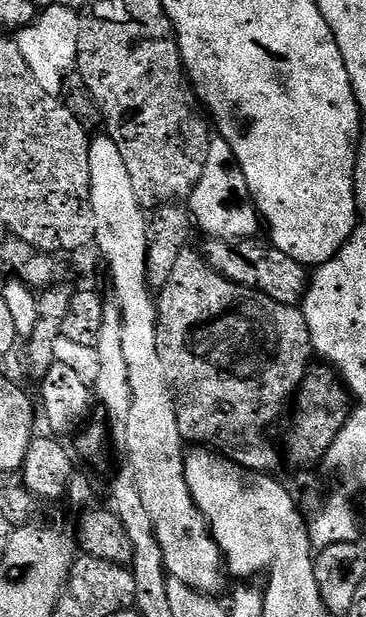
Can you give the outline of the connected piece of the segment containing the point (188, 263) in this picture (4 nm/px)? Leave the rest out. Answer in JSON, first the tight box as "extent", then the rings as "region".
{"extent":[157,249,313,472],"region":[[[188,249],[177,257],[169,281],[157,295],[159,328],[157,353],[165,369],[167,386],[175,402],[179,432],[191,445],[202,445],[232,459],[246,471],[274,472],[281,455],[266,439],[275,418],[298,392],[313,363],[309,325],[299,307],[286,307],[265,293],[229,281],[207,264],[198,250]]]}

